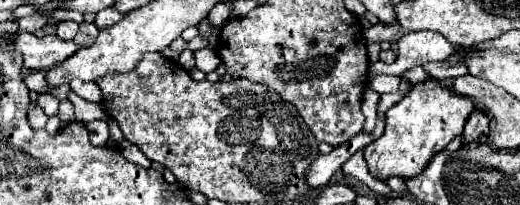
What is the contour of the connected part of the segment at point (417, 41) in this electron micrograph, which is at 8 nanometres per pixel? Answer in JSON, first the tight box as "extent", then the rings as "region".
{"extent":[370,31,456,76],"region":[[[432,31],[410,32],[398,40],[398,56],[392,64],[382,68],[382,62],[378,60],[370,70],[374,70],[374,74],[402,76],[406,70],[424,66],[426,62],[446,60],[454,50],[456,46],[440,34]]]}

